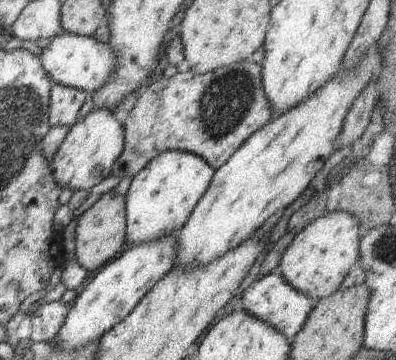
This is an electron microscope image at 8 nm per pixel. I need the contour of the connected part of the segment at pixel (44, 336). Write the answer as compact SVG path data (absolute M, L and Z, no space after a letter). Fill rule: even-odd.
M62 301L37 306L30 313L32 323L31 340L33 342L50 343L60 332L67 314L68 305Z

